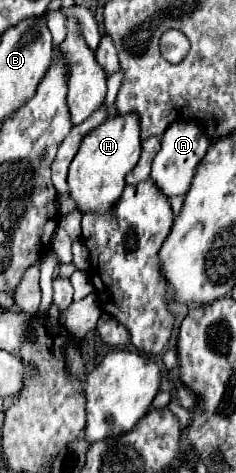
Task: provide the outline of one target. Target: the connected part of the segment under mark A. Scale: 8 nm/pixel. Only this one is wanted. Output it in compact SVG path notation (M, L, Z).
M178 120L170 124L170 128L166 128L166 132L162 134L162 148L152 162L152 176L150 176L156 182L156 186L162 190L162 194L176 196L188 192L190 182L194 178L194 170L198 162L204 158L208 144L210 138L206 136L206 130L202 128L202 124L194 120L182 120L182 122Z

